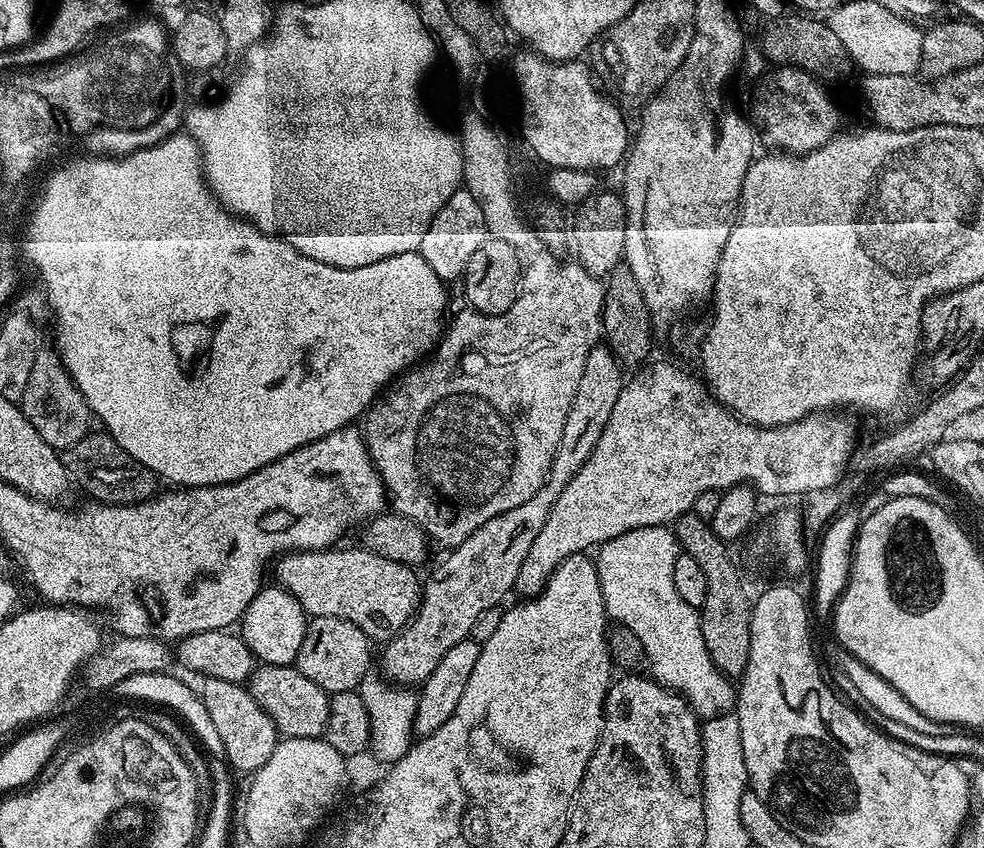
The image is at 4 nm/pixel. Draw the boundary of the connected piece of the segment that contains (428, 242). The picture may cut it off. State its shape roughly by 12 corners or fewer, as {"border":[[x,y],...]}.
{"border":[[461,190],[434,214],[418,249],[441,280],[459,281],[490,238]]}

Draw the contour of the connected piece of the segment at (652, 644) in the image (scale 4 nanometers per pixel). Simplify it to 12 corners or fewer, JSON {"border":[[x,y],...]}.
{"border":[[671,527],[599,545],[604,609],[642,642],[657,684],[727,716],[700,613],[674,586]]}

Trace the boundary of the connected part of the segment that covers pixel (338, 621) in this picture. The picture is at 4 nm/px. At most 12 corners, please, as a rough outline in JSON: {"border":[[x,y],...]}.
{"border":[[348,620],[305,623],[295,667],[324,692],[359,689],[368,636]]}

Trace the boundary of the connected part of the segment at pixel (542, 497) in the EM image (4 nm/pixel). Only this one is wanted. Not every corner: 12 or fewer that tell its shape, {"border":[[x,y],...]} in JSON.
{"border":[[590,350],[544,485],[478,526],[383,645],[393,685],[423,684],[522,561],[626,383]]}

